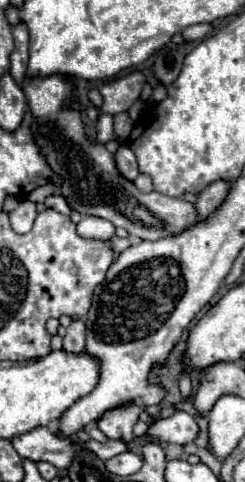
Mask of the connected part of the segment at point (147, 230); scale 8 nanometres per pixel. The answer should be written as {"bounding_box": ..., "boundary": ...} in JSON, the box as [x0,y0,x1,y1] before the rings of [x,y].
{"bounding_box":[24,74,202,240],"boundary":[[[58,74],[48,78],[30,78],[24,92],[28,98],[28,108],[34,114],[32,134],[36,144],[52,170],[62,178],[62,194],[72,210],[86,216],[106,218],[114,226],[126,228],[130,236],[140,240],[160,240],[182,234],[182,230],[202,222],[202,218],[198,218],[198,210],[194,210],[194,204],[186,202],[184,198],[170,198],[158,192],[142,194],[132,182],[118,174],[114,156],[102,144],[86,138],[80,114],[76,110],[64,110],[64,102],[72,92],[70,80]]]}

